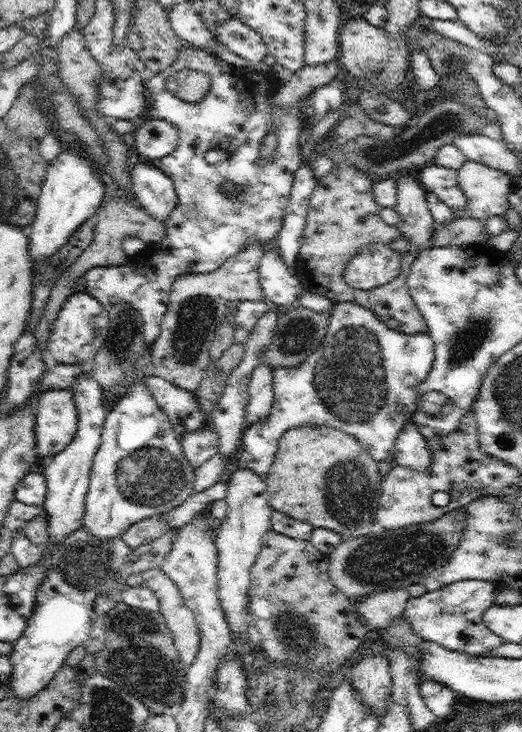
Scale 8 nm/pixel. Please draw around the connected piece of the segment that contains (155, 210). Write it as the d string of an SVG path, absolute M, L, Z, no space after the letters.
M144 160L134 164L130 172L130 177L132 178L132 193L140 202L140 208L143 208L147 214L156 218L158 221L166 221L178 203L177 192L175 191L173 181L169 179L165 172L157 168L156 163Z

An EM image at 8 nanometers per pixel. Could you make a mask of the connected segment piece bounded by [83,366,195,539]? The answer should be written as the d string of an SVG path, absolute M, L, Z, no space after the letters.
M151 370L108 410L85 498L83 525L100 539L120 537L130 525L164 514L193 494L195 469L182 452L178 432L152 397L146 378Z

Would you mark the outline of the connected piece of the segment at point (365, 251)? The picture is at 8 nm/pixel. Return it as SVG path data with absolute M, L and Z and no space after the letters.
M382 243L370 244L352 256L345 271L345 282L358 290L386 285L399 276L400 255Z

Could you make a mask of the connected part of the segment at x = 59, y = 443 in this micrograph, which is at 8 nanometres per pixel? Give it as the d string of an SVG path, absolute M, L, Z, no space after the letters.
M70 389L40 391L34 428L40 459L56 456L72 442L78 431L78 414Z

